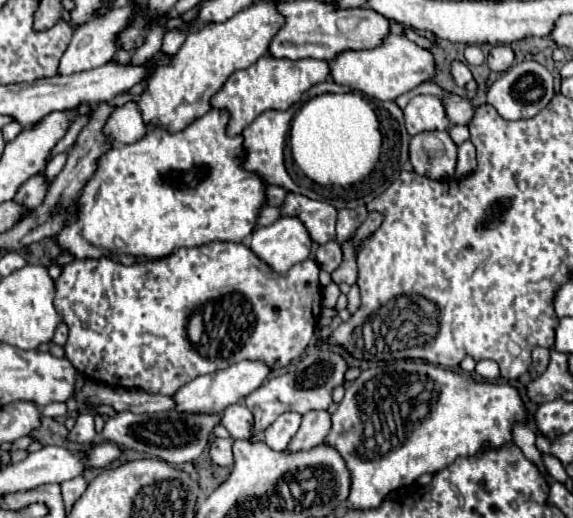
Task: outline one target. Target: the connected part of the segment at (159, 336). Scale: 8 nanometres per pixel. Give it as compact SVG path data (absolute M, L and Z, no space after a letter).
M209 242L199 248L183 248L167 258L157 258L157 260L145 260L133 266L123 266L115 264L111 258L99 258L99 260L73 260L63 266L61 276L55 282L57 296L55 296L55 308L61 314L63 322L69 326L69 338L65 344L65 358L73 362L73 366L85 374L85 378L103 382L107 386L123 386L123 388L139 388L147 390L149 394L163 394L171 396L175 394L183 384L191 382L193 378L201 374L211 374L219 368L227 368L235 362L241 360L261 360L271 366L271 370L281 370L285 368L291 360L297 360L303 356L307 350L311 338L315 336L315 326L317 318L321 314L321 284L319 284L319 266L313 260L305 260L295 264L287 274L271 280L265 278L261 272L261 260L253 256L253 252L241 244L241 242Z

